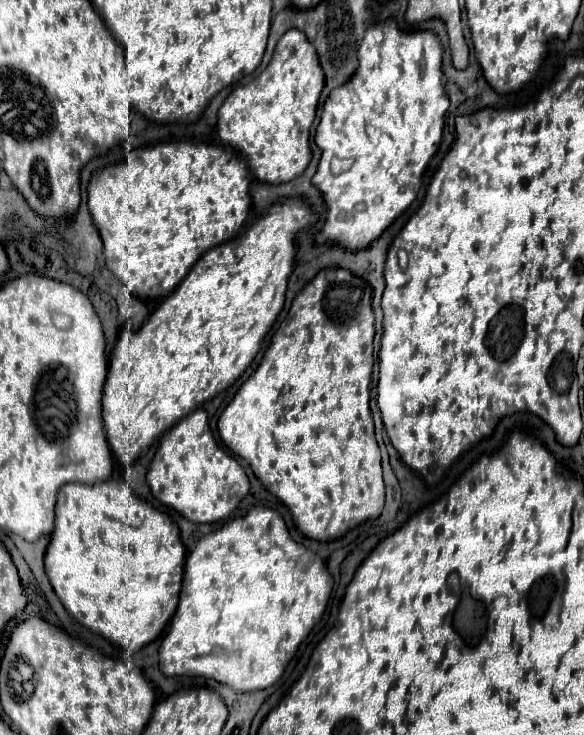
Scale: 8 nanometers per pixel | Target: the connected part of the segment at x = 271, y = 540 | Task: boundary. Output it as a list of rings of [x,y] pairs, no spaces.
[[[256,506],[252,510],[248,510],[248,514],[240,516],[240,518],[234,518],[230,522],[226,522],[222,528],[202,536],[196,546],[192,548],[192,552],[188,554],[186,558],[186,574],[184,574],[184,584],[182,584],[182,592],[180,592],[180,604],[178,604],[178,610],[170,622],[170,628],[168,628],[168,634],[162,642],[162,648],[160,648],[160,666],[162,666],[162,672],[166,676],[182,676],[182,674],[188,674],[188,676],[206,676],[206,678],[214,678],[222,684],[228,684],[232,690],[236,692],[250,692],[250,690],[260,690],[260,688],[268,688],[270,684],[274,684],[286,664],[290,662],[290,658],[296,654],[300,642],[310,634],[310,630],[314,628],[314,624],[320,620],[324,608],[326,608],[326,602],[330,598],[330,590],[332,590],[332,576],[324,564],[324,560],[316,554],[316,552],[310,552],[306,546],[294,542],[290,538],[290,532],[282,520],[282,516],[268,508],[268,506]]]

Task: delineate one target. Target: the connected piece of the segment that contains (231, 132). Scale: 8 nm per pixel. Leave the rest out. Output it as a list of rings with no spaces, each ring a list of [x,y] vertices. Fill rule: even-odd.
[[[288,30],[278,40],[278,44],[274,48],[274,56],[272,56],[270,64],[266,66],[266,70],[258,78],[248,82],[246,86],[232,90],[232,94],[220,106],[220,110],[218,110],[220,140],[246,156],[248,166],[258,180],[270,182],[270,184],[290,182],[310,162],[310,146],[308,146],[310,134],[308,132],[314,122],[316,104],[318,104],[322,86],[324,86],[324,72],[320,68],[314,46],[308,42],[308,38],[300,30]]]

